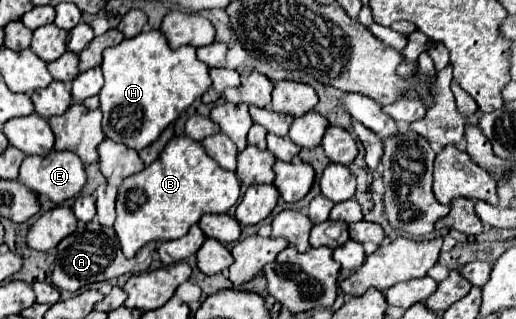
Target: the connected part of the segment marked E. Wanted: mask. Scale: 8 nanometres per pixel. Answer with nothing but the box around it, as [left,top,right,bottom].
[19,150,85,204]

